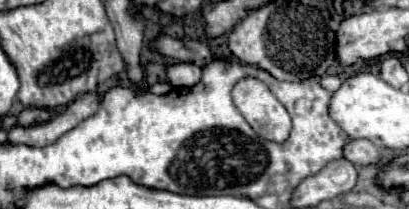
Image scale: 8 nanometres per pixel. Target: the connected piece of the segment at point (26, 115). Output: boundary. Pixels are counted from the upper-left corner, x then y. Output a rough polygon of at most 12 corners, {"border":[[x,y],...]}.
{"border":[[37,107],[19,113],[19,125],[45,123],[51,117],[49,109]]}

